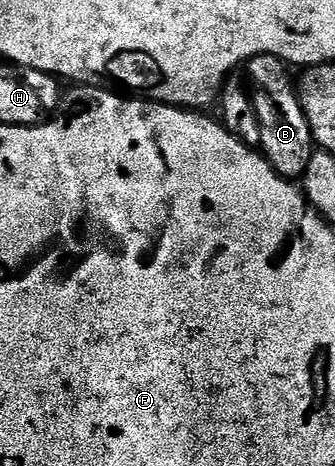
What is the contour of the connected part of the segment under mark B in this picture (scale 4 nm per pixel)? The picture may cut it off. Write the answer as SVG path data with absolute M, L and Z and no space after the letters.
M262 54L250 58L245 64L246 70L252 106L260 124L258 149L267 163L278 172L280 178L302 179L311 155L315 153L317 147L303 105L299 102L297 86L293 78L291 82L292 71L288 63L282 62L276 54Z

